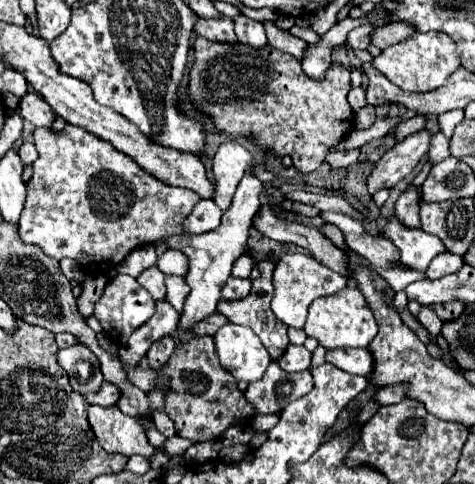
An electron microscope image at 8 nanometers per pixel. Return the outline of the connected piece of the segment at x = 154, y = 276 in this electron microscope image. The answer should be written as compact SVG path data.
M152 266L152 268L146 268L140 276L138 276L138 282L152 294L154 300L166 300L166 284L164 284L164 274Z

